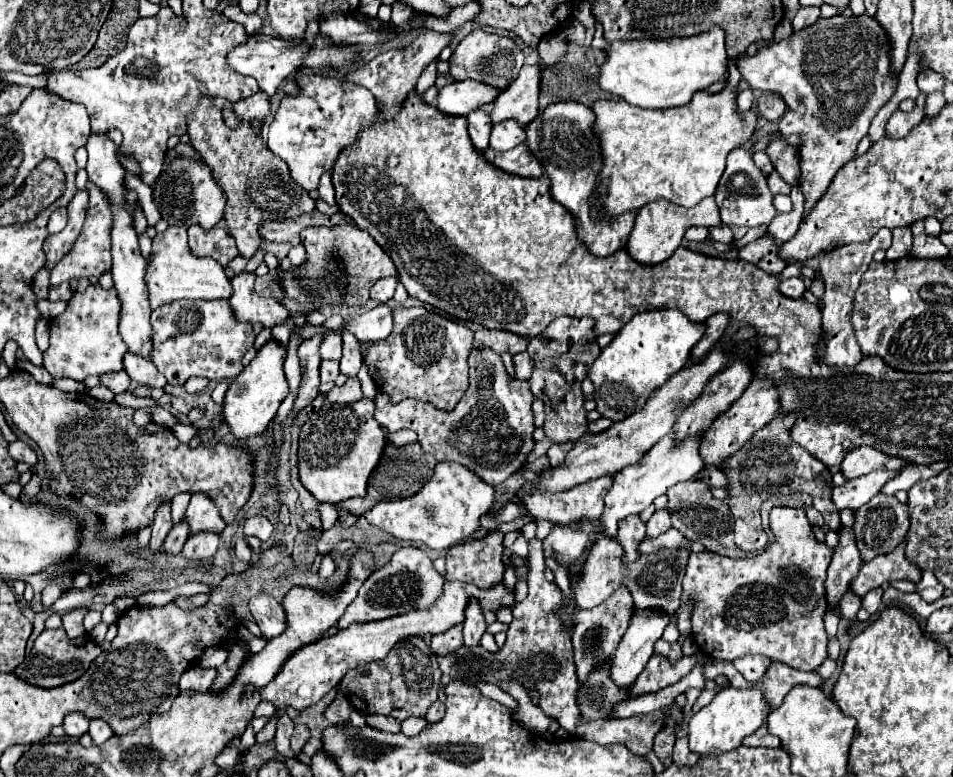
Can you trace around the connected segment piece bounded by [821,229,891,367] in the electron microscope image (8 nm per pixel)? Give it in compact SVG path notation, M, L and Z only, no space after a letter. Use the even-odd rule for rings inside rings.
M881 229L871 241L867 243L853 243L845 247L837 247L823 255L821 259L821 279L825 281L825 295L823 295L823 335L825 335L825 359L827 365L847 365L853 367L861 361L861 347L853 337L853 327L849 325L851 309L853 309L853 293L861 281L861 275L869 267L873 253L879 249L889 249L891 245L891 231Z

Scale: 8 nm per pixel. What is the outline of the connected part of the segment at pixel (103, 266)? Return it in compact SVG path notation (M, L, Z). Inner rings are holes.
M87 183L87 189L89 189L91 205L89 205L89 213L85 217L85 225L83 225L75 245L69 249L69 253L53 267L51 285L59 285L59 283L65 283L65 281L71 281L71 279L81 279L81 277L91 277L91 275L99 277L111 265L111 253L109 253L111 217L109 217L109 207L105 205L105 197L101 197L101 191L93 183Z

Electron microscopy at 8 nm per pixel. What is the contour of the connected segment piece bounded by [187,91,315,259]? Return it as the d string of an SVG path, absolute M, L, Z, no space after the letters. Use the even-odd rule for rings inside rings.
M259 91L233 103L233 111L239 117L239 125L235 129L227 127L223 107L225 99L199 97L197 107L187 115L187 135L191 137L191 145L197 149L197 153L211 167L213 177L217 177L225 189L229 197L229 207L225 211L227 229L237 241L239 255L251 259L265 245L265 239L259 233L265 221L297 221L303 213L315 211L315 199L307 199L307 191L293 181L285 161L281 161L281 157L277 157L263 143L263 125L273 113L269 95ZM255 123L259 123L259 127L255 127Z

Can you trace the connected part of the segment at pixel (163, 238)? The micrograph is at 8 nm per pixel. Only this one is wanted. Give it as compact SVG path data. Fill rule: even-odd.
M183 225L167 227L165 233L153 237L153 251L145 267L145 285L149 289L151 309L159 309L179 299L229 299L231 293L231 281L223 265L213 261L213 257L197 257L189 251L187 229Z

